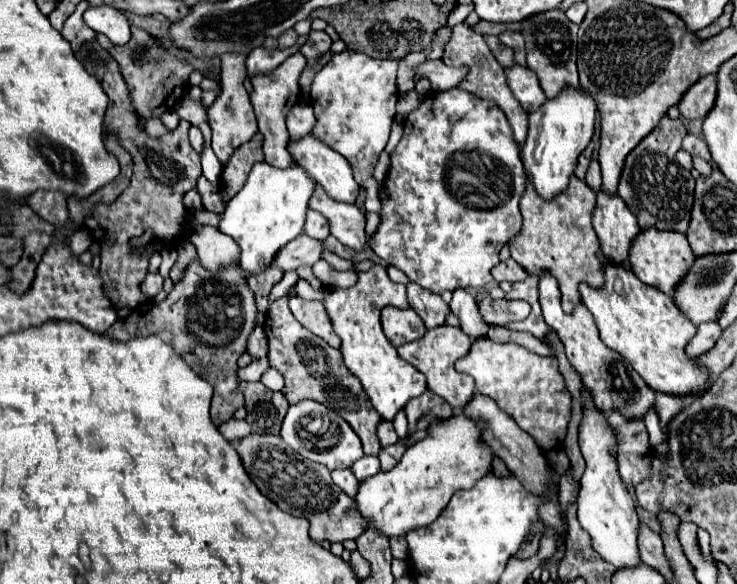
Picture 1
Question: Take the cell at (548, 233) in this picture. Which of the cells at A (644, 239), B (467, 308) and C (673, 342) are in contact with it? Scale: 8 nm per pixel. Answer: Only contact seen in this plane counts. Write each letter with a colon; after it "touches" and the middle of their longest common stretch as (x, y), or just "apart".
A: apart
B: apart
C: touches (590, 284)

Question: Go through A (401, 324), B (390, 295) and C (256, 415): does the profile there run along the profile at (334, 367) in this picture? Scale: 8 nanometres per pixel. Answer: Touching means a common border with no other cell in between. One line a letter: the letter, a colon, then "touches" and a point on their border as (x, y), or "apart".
A: apart
B: touches (360, 383)
C: touches (285, 397)

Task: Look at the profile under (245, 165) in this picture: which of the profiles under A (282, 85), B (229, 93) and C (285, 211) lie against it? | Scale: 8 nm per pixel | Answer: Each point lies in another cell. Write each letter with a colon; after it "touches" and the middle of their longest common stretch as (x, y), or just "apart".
A: touches (262, 143)
B: touches (239, 147)
C: touches (246, 179)

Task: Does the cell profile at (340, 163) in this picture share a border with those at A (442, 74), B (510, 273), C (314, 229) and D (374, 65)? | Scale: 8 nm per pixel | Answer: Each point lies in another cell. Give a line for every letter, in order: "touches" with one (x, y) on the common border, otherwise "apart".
A: apart
B: apart
C: apart
D: touches (340, 155)

